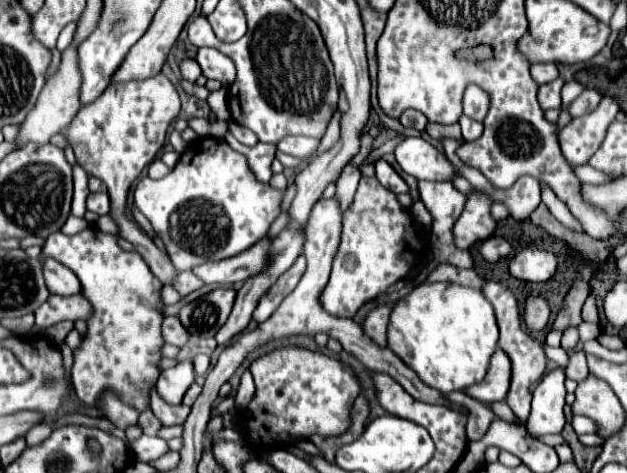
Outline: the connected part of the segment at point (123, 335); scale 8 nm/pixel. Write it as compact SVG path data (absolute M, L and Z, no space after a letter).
M87 227L75 235L65 235L61 231L55 231L53 235L47 237L41 251L41 259L43 261L55 259L65 267L69 267L79 277L83 287L81 293L85 295L85 299L93 303L93 319L87 323L87 335L83 337L81 347L73 351L75 361L71 369L71 379L73 379L77 397L91 407L101 391L115 389L121 393L123 401L143 411L145 405L149 403L149 387L155 385L159 375L157 361L161 359L159 347L163 345L163 339L161 339L163 303L159 301L159 291L163 283L155 279L155 275L149 271L147 263L139 257L139 253L123 251L117 239L119 239L117 235L103 233L97 227Z

